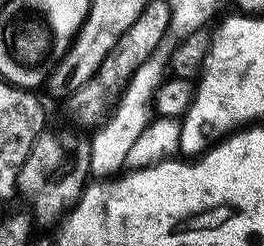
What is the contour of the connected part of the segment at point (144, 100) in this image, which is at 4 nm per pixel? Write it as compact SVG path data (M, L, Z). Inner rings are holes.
M161 53L152 55L150 59L143 61L143 65L139 65L139 69L135 69L131 81L125 84L115 106L108 112L107 118L94 130L98 131L91 135L89 170L94 176L113 177L125 167L127 153L131 150L131 145L135 145L139 133L143 133L145 126L151 122L155 89L159 89L159 85L166 75L167 59Z

